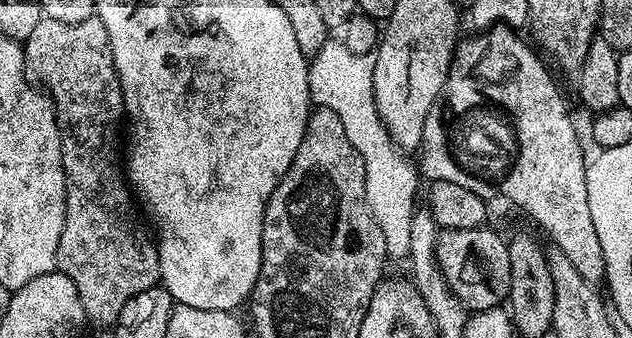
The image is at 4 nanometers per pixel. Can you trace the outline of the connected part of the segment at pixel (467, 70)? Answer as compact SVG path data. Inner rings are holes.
M500 24L477 34L478 37L466 41L464 38L458 44L444 96L457 109L485 101L485 97L509 105L521 129L521 162L513 177L505 177L509 181L505 185L509 189L509 205L522 209L543 232L549 233L555 249L571 261L587 283L600 286L605 281L605 264L595 223L591 223L591 203L587 203L587 156L581 150L564 95L555 82L549 81L550 66L537 58L538 50L532 44L529 46L516 28Z

